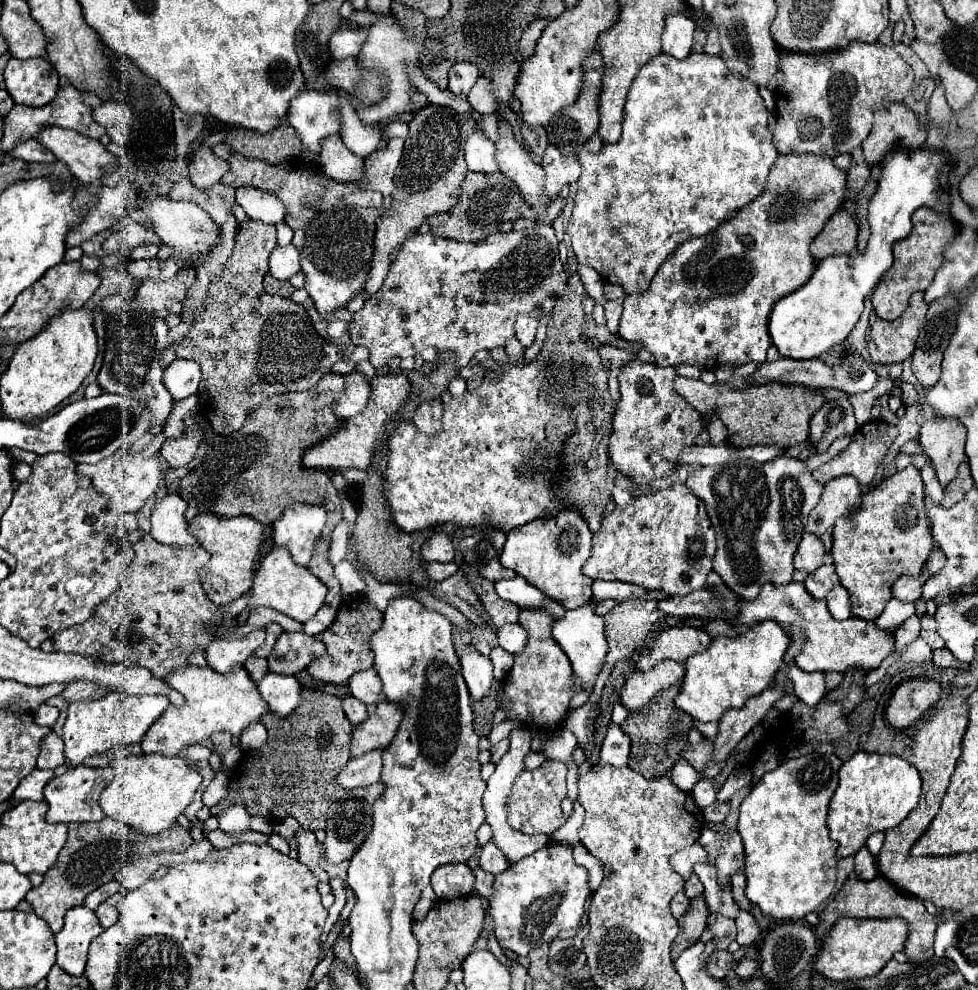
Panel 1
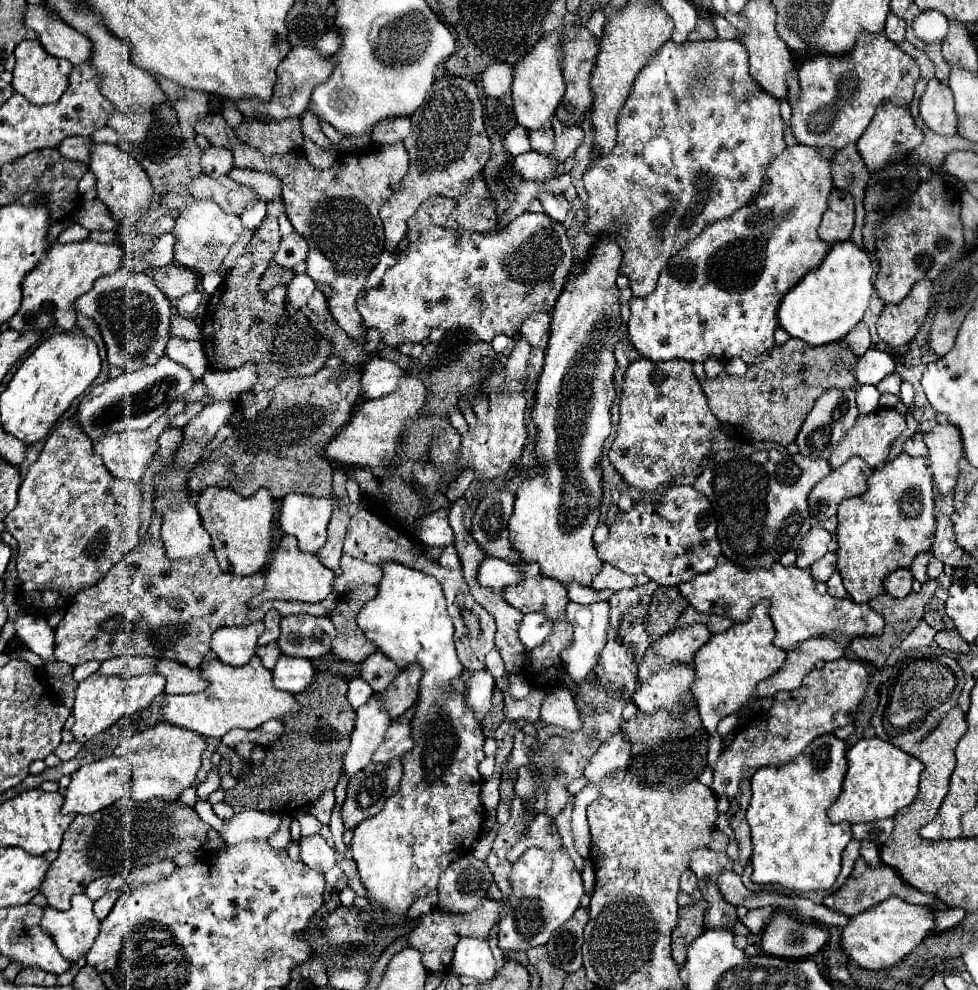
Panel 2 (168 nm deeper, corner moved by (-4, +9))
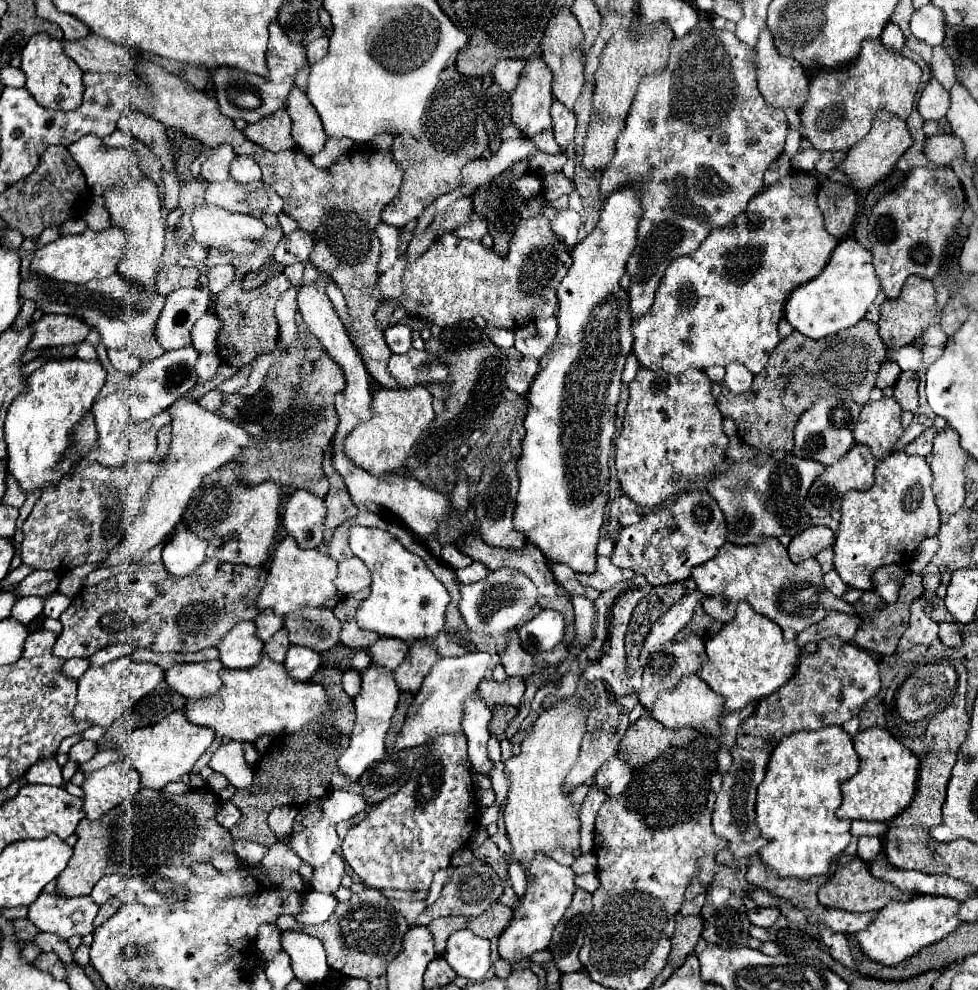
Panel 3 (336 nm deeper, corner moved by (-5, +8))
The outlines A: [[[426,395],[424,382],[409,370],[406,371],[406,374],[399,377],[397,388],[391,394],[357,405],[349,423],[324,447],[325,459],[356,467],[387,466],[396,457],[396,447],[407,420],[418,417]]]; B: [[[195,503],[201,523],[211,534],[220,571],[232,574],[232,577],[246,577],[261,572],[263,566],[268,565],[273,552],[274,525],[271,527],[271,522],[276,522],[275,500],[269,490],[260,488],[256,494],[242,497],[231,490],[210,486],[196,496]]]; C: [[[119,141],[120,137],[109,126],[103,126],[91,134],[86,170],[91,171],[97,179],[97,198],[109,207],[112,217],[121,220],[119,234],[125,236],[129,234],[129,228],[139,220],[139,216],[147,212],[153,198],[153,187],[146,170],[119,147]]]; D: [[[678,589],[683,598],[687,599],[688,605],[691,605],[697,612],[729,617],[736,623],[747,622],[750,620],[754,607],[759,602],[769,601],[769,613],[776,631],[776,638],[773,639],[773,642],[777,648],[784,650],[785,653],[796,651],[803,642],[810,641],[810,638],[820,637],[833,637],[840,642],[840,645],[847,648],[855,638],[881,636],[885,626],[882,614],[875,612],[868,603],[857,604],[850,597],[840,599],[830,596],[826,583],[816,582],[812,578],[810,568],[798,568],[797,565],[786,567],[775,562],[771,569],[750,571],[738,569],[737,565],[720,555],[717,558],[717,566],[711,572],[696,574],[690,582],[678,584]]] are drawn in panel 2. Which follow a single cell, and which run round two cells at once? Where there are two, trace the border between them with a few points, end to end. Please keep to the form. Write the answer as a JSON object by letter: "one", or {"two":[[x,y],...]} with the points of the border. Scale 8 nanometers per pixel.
{"A":"one","B":"one","C":{"two":[[90,141],[114,143],[117,145]]},"D":"one"}

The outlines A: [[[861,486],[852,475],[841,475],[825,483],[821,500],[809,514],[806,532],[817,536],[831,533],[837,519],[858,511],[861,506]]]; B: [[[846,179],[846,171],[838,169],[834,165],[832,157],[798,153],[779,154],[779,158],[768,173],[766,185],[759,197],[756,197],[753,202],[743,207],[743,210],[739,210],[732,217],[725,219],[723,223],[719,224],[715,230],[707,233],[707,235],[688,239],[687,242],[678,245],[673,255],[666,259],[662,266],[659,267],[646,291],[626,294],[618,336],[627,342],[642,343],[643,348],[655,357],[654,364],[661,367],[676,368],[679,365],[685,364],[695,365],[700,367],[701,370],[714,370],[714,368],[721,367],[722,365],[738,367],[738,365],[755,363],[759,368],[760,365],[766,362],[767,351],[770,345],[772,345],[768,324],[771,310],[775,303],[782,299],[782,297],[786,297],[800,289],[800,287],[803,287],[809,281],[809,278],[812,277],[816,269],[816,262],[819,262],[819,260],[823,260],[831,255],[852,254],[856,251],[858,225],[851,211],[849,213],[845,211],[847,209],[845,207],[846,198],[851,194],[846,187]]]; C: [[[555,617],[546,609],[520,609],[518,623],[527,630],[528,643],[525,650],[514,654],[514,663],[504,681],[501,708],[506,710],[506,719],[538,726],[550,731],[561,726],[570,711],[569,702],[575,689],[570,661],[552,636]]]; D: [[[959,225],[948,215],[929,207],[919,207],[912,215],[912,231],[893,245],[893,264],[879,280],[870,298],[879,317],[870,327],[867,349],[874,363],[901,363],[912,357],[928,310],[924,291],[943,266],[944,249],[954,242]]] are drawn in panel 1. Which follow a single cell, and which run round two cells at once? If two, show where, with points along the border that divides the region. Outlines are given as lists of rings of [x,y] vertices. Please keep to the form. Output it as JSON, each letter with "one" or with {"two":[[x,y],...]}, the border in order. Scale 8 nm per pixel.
{"A":"one","B":{"two":[[844,207],[840,207],[826,221],[810,242],[809,251],[816,261]]},"C":"one","D":{"two":[[923,292],[921,290],[916,291],[908,299],[906,309],[892,320],[879,318]]}}

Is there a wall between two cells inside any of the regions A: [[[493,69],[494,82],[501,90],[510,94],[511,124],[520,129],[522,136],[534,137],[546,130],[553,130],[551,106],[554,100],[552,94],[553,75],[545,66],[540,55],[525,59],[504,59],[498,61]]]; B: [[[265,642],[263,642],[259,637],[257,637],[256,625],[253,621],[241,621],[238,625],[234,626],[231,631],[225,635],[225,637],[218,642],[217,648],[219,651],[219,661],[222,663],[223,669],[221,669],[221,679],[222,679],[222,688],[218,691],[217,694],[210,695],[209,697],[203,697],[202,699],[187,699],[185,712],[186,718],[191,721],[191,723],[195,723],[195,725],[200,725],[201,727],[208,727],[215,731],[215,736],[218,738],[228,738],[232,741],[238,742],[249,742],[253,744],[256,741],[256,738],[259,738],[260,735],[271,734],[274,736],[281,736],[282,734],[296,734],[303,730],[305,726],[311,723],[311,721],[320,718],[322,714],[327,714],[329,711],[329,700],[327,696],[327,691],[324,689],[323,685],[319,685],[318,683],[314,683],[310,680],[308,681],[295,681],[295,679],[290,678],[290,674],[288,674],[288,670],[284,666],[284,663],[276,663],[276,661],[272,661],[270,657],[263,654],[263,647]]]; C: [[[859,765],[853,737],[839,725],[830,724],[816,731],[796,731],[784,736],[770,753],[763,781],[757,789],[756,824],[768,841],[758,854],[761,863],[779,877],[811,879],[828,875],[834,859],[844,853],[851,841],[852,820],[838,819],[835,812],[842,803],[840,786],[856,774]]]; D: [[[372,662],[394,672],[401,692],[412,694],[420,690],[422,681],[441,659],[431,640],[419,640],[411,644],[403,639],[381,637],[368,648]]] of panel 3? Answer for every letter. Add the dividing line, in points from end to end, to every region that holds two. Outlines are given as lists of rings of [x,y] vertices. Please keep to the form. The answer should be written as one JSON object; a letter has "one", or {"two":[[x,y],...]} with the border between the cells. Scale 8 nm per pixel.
{"A":{"two":[[527,60],[526,65],[519,74],[517,84],[510,94]]},"B":{"two":[[263,654],[254,666],[248,668],[223,668]]},"C":"one","D":{"two":[[409,644],[407,653],[394,671]]}}

